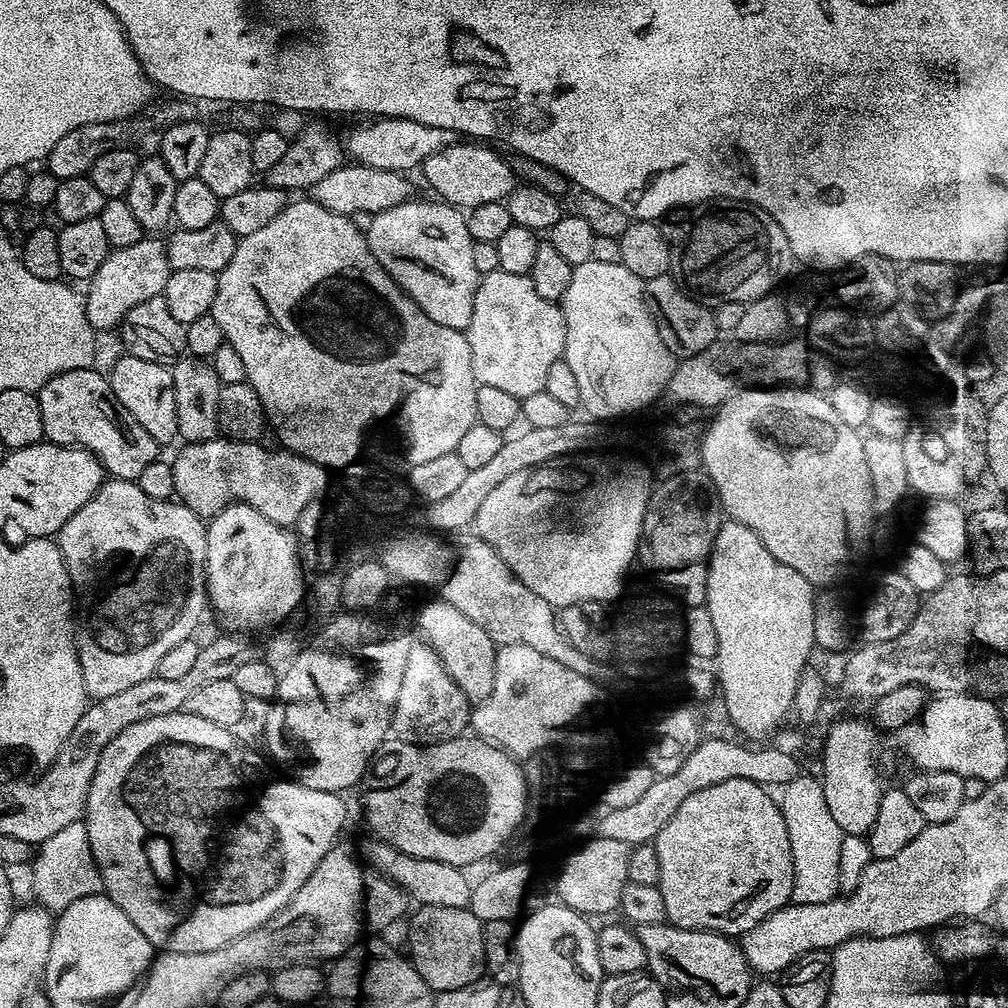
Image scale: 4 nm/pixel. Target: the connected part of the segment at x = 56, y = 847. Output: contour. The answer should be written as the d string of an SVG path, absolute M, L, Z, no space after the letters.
M82 820L71 823L57 834L41 843L30 864L32 868L32 890L41 907L58 914L83 896L97 896L104 883L97 868L96 859L90 850L89 834Z

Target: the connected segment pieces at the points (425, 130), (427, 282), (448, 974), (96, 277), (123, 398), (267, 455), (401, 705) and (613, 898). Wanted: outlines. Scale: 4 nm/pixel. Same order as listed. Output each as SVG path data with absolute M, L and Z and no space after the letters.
M381 117L369 121L368 125L354 129L344 140L345 151L355 163L370 166L372 169L390 170L391 172L410 172L410 169L421 167L430 155L438 150L444 150L452 144L459 143L460 135L446 127L427 126L426 123L416 122L414 119L398 119L396 117Z
M413 198L404 200L385 212L377 212L366 224L368 245L378 258L380 265L394 278L394 282L404 291L419 308L438 326L447 328L467 329L470 316L474 314L474 294L480 285L480 271L474 266L474 241L465 213L459 208L453 208L439 199L419 200Z
M420 906L411 913L412 925L408 928L408 948L412 951L410 963L417 974L426 982L433 993L458 990L462 986L475 984L485 975L484 970L484 924L471 912L469 907Z
M143 238L136 245L112 248L106 262L98 266L98 270L87 281L84 309L92 327L119 329L120 324L138 306L138 302L146 302L146 298L161 295L166 282L173 272L168 261L168 250L163 239Z
M131 354L123 355L118 357L113 362L112 369L107 369L106 372L110 386L114 390L114 398L118 398L118 402L122 402L122 406L126 406L126 410L130 410L130 414L134 414L134 418L146 429L150 438L154 438L161 446L167 446L171 440L175 441L178 437L178 409L174 403L172 369L167 363L159 360L147 360Z
M217 438L215 440L207 440L206 442L198 442L197 444L184 444L181 447L181 452L177 454L176 460L171 461L172 469L174 470L174 486L176 487L176 496L179 503L186 505L190 510L194 510L194 514L198 514L200 519L208 522L212 517L216 516L222 510L226 510L231 504L248 504L254 510L258 510L258 514L262 514L266 518L270 518L270 522L281 526L295 525L298 514L302 514L302 510L306 510L306 506L317 503L320 495L328 488L329 469L323 464L315 464L313 460L307 460L304 456L298 455L296 452L287 450L268 451L262 447L259 442L251 440L230 440L227 438Z
M413 643L406 662L406 674L398 690L398 702L392 711L391 735L405 744L438 744L465 735L470 724L470 701L450 678L433 648Z
M602 837L581 844L584 845L577 852L572 852L565 858L564 865L556 876L559 903L576 912L583 912L589 918L604 916L607 912L615 913L620 906L622 890L628 884L632 848L626 842Z

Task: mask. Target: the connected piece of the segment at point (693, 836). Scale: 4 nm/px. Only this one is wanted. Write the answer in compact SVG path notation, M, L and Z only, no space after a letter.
M730 778L728 781L720 782L706 789L698 790L697 793L690 794L682 806L675 811L674 816L666 822L659 834L655 838L655 846L658 850L658 863L662 869L660 875L660 889L662 899L666 902L667 923L679 928L689 928L690 930L702 930L703 932L721 932L723 936L729 938L743 937L745 932L754 930L758 922L762 922L770 914L774 914L792 898L792 887L794 886L794 862L790 854L790 834L786 834L786 822L782 818L782 810L779 803L774 799L767 787L746 778Z

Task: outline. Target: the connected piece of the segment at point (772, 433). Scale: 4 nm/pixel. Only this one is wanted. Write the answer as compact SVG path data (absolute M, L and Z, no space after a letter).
M761 386L759 388L745 388L739 392L734 393L730 399L724 401L719 408L715 409L712 420L712 429L708 432L708 437L703 437L702 447L700 449L700 458L702 461L702 468L708 471L708 476L712 479L712 484L716 487L716 492L720 495L720 504L725 508L727 519L737 520L742 526L750 526L750 530L754 530L754 534L758 534L758 538L762 538L762 546L766 546L766 550L770 550L770 554L774 554L774 558L778 558L778 562L782 562L786 566L790 566L790 570L798 570L798 574L802 574L802 578L806 578L806 582L810 582L813 586L821 586L820 584L828 584L824 586L832 586L839 576L844 576L848 572L848 567L859 558L864 552L864 547L867 546L868 540L873 539L874 523L872 519L878 516L876 507L874 506L874 490L870 486L870 469L866 466L866 450L864 449L864 436L861 435L857 429L846 426L846 422L842 422L842 417L834 411L834 406L830 406L827 395L821 394L816 390L809 390L804 386Z

